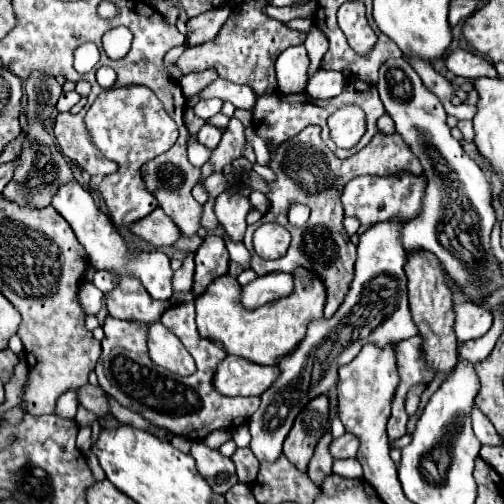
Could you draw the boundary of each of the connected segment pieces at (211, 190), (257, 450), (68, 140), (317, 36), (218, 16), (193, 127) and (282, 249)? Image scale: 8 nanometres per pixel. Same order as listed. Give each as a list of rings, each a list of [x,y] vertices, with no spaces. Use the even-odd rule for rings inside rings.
[[[213,173],[204,181],[204,187],[209,197],[217,198],[219,194],[226,190],[228,183],[222,173]]]
[[[384,221],[360,235],[354,279],[342,305],[332,317],[310,321],[306,337],[300,341],[300,345],[286,357],[278,359],[276,367],[280,373],[268,391],[260,395],[262,405],[248,421],[252,435],[250,449],[260,463],[276,461],[282,455],[284,437],[288,437],[300,409],[304,409],[312,397],[318,397],[320,393],[328,395],[330,389],[336,387],[340,359],[354,359],[366,343],[374,343],[384,349],[418,333],[408,311],[406,275],[402,269],[406,263],[406,253],[400,245],[400,229],[402,225]],[[348,333],[360,333],[362,337],[348,337]]]
[[[90,71],[88,75],[82,75],[82,79],[86,79],[91,85],[91,93],[89,95],[88,104],[80,113],[74,115],[70,112],[59,113],[54,126],[54,135],[57,140],[64,157],[68,157],[70,161],[78,163],[84,171],[88,171],[90,175],[112,175],[116,173],[118,165],[110,159],[106,159],[92,143],[90,133],[84,125],[84,113],[100,95],[102,87],[96,83],[94,71]]]
[[[312,27],[312,29],[308,31],[308,37],[306,37],[304,45],[306,45],[308,55],[310,55],[310,61],[312,61],[308,70],[309,79],[316,69],[320,69],[320,61],[322,61],[324,53],[328,50],[329,42],[318,27]]]
[[[220,7],[220,9],[212,9],[188,19],[188,33],[186,33],[188,45],[194,47],[214,39],[220,27],[224,25],[224,21],[228,19],[228,15],[230,15],[230,7]]]
[[[188,107],[184,112],[184,123],[189,130],[190,134],[197,139],[197,134],[201,127],[206,123],[203,119],[200,119],[193,110],[191,110],[191,107]]]
[[[278,223],[260,225],[254,233],[254,247],[262,259],[284,257],[288,245],[290,245],[290,233]]]

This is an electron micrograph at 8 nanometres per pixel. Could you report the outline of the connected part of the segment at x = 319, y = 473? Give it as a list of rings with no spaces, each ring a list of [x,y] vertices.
[[[326,433],[320,443],[316,445],[316,451],[314,451],[314,457],[310,461],[310,467],[308,467],[308,477],[314,481],[316,487],[320,487],[324,483],[324,479],[328,475],[332,475],[332,455],[328,453],[328,445],[332,441],[332,435]]]

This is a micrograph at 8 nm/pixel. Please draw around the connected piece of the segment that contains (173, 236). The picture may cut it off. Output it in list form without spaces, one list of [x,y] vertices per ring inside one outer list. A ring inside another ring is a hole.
[[[160,207],[142,221],[136,221],[132,225],[132,233],[156,247],[172,247],[182,237],[180,229],[176,229],[176,223],[168,219]]]

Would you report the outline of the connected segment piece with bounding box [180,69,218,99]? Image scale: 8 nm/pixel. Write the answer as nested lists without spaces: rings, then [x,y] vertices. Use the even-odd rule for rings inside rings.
[[[206,69],[206,71],[200,71],[200,73],[184,75],[184,77],[180,79],[180,87],[182,87],[184,97],[186,97],[186,99],[192,99],[192,97],[198,95],[206,85],[210,85],[214,79],[218,79],[216,69]]]

